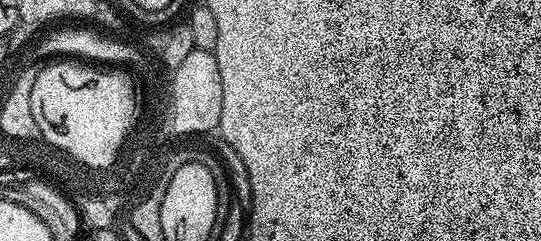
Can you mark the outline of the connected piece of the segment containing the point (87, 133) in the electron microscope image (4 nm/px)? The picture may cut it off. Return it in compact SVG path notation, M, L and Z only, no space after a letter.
M53 61L44 66L33 90L34 115L41 115L41 127L53 143L61 143L89 163L106 163L112 168L119 158L119 144L135 127L129 122L133 91L129 91L127 74L120 70L100 71L84 65L81 61Z

